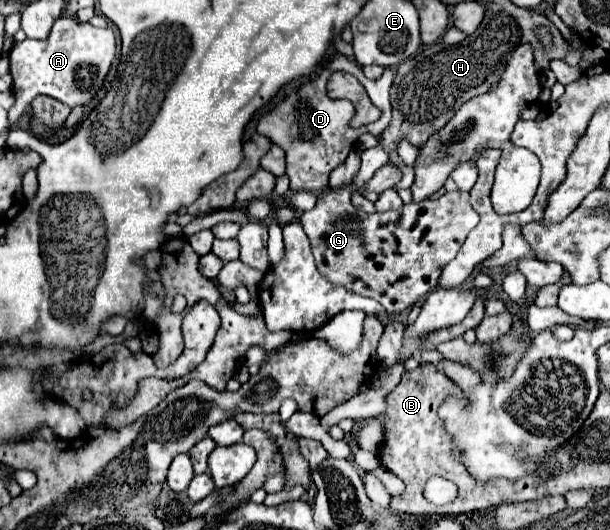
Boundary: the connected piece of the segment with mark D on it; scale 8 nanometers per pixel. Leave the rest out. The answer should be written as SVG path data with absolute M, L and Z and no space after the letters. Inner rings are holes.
M335 53L333 59L307 83L303 85L289 85L285 89L283 99L267 113L263 113L259 117L259 125L257 125L257 133L265 135L271 139L271 143L279 145L285 155L287 155L287 177L291 179L291 191L313 191L319 193L327 187L327 179L329 173L345 161L345 157L349 155L349 151L357 145L357 139L361 133L369 131L373 135L379 135L393 117L391 111L391 101L389 101L389 91L393 85L393 71L385 69L383 77L377 81L371 81L363 75L361 67L347 59L343 53ZM335 71L347 71L351 75L355 75L359 79L361 85L365 85L365 91L369 93L369 99L373 101L373 105L377 105L383 115L379 121L359 127L359 129L351 129L351 119L353 119L353 105L345 99L329 99L325 93L325 83L329 79L331 73Z

